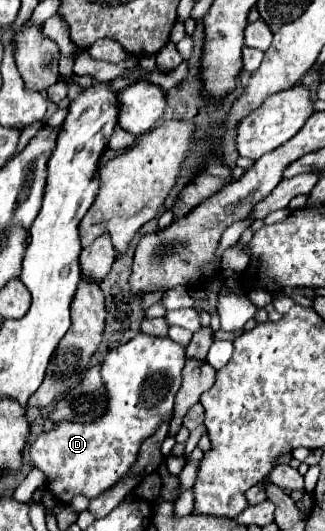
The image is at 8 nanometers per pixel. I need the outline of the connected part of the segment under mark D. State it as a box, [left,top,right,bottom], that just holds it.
[29,334,185,504]

